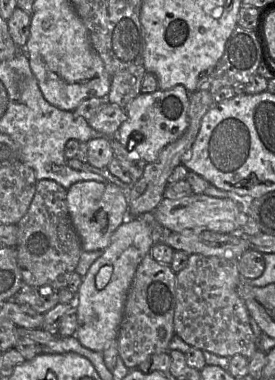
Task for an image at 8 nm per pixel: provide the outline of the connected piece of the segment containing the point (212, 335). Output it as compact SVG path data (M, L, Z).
M191 254L186 266L176 273L176 308L174 332L191 347L232 357L236 354L250 359L258 349L250 324L248 309L237 292L242 279L237 259Z

